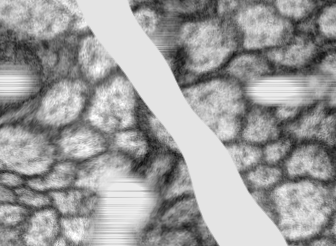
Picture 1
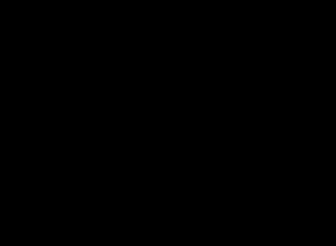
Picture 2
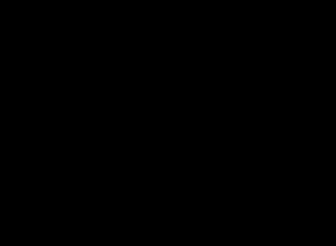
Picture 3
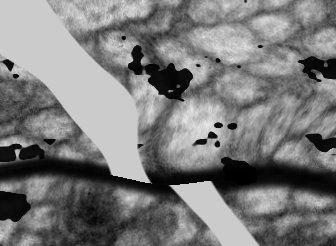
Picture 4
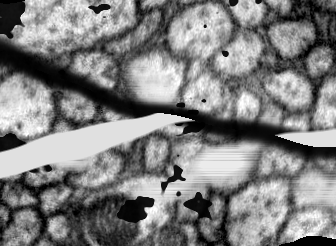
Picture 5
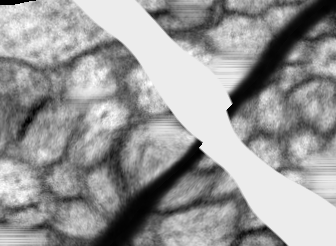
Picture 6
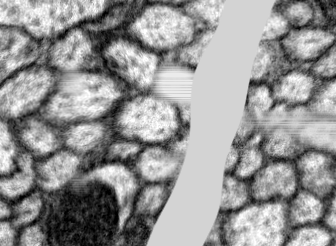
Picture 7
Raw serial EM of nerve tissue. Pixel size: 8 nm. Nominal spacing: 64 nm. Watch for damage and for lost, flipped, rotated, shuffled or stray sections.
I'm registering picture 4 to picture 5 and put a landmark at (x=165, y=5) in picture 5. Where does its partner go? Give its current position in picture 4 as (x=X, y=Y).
(x=174, y=12)

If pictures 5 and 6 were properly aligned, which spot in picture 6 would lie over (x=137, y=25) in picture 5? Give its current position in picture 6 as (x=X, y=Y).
(x=178, y=12)

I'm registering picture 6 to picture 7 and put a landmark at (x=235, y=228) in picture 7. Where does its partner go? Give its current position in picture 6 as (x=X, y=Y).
(x=160, y=232)

